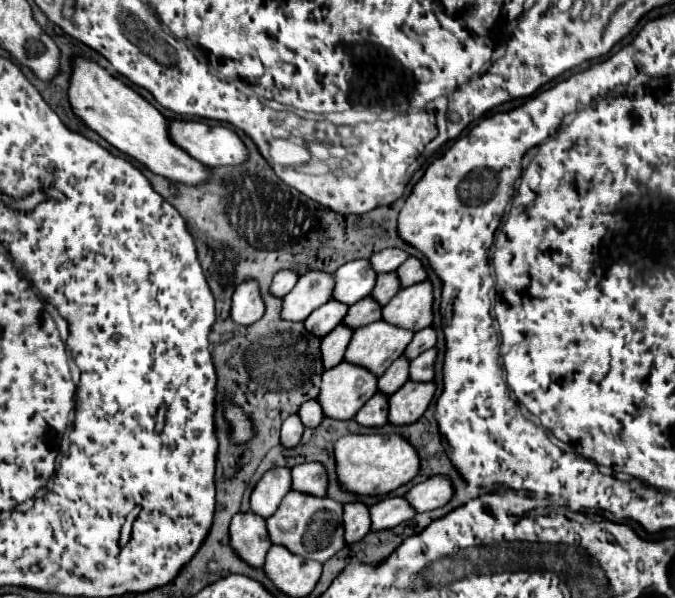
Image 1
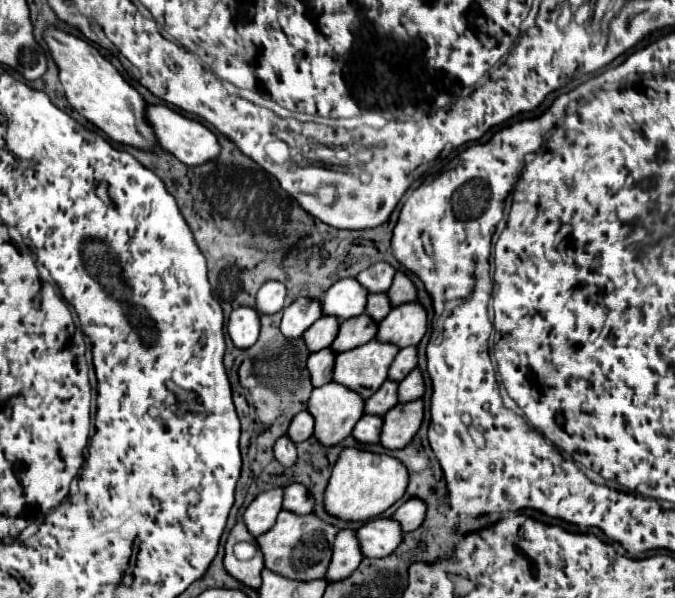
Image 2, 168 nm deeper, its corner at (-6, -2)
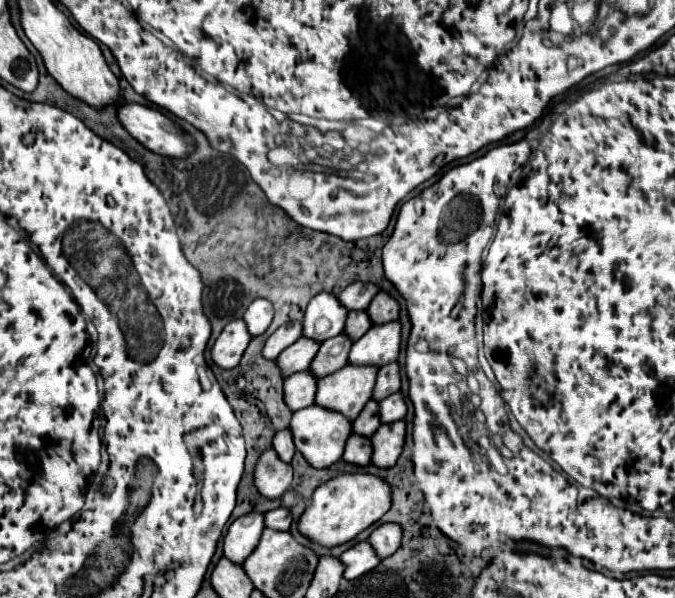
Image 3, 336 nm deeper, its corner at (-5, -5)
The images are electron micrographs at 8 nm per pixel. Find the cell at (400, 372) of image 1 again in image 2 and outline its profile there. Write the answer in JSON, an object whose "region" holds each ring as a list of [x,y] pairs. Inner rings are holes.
{"region":[[[385,380],[383,386],[365,402],[365,412],[383,416],[387,410],[391,410],[397,404],[397,386],[399,382]]]}

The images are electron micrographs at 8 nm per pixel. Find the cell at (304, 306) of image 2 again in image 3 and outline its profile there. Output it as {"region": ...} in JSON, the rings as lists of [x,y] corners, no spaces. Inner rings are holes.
{"region":[[[288,323],[286,327],[284,327],[284,325],[278,327],[278,329],[266,339],[266,343],[264,343],[264,347],[262,347],[262,357],[274,361],[288,345],[292,345],[296,339],[300,339],[300,335],[302,335],[302,329],[300,329],[300,327],[302,327],[300,323]]]}

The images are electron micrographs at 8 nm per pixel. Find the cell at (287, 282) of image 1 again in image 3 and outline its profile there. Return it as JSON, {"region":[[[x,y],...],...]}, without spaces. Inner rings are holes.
{"region":[[[254,299],[248,305],[248,309],[246,309],[242,319],[244,319],[246,327],[248,327],[248,333],[252,337],[256,337],[256,335],[262,335],[268,329],[268,325],[272,321],[272,315],[274,315],[274,309],[272,309],[272,305],[268,301]]]}

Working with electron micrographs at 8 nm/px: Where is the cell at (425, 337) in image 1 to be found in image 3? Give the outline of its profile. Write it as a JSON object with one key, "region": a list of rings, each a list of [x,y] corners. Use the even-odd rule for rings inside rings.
{"region":[[[388,363],[388,365],[380,367],[372,399],[380,403],[384,397],[396,393],[398,389],[400,389],[400,367],[398,367],[398,363]]]}

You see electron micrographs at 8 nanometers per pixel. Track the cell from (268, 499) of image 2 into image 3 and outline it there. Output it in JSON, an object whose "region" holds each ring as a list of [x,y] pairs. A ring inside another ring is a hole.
{"region":[[[248,513],[238,517],[224,537],[224,557],[234,565],[242,565],[246,557],[256,549],[260,535],[264,531],[264,515]]]}

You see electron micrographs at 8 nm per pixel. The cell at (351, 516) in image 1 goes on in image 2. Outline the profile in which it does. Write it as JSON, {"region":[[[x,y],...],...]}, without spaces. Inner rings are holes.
{"region":[[[341,530],[335,538],[333,544],[333,558],[327,570],[327,580],[335,582],[335,580],[343,580],[349,574],[353,574],[353,570],[359,566],[359,562],[363,560],[361,548],[357,546],[357,530]]]}

